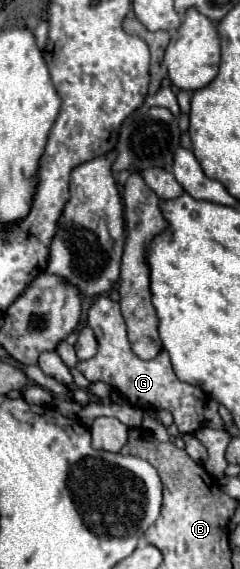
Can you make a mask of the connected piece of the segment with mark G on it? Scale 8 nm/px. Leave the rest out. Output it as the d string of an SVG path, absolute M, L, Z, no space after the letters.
M100 296L92 304L92 308L88 310L88 324L98 338L98 354L90 360L78 362L78 370L90 382L102 380L102 382L110 384L114 390L118 390L136 408L146 408L146 404L148 404L156 410L168 410L174 418L174 424L184 434L198 432L204 426L202 406L206 402L206 394L198 386L186 384L186 382L176 378L166 350L162 350L156 358L152 358L148 362L140 360L132 352L128 336L126 336L126 324L124 324L118 302L112 302L110 298Z

